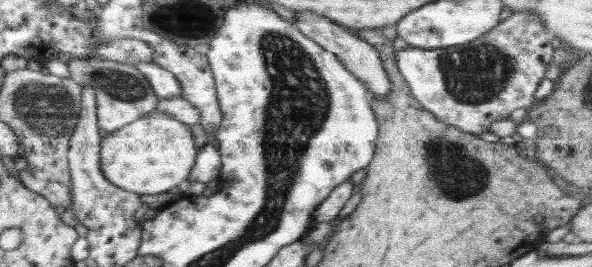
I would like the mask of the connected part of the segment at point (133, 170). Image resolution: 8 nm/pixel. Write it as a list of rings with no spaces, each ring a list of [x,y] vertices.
[[[154,110],[146,117],[110,133],[100,145],[99,160],[103,175],[113,185],[139,195],[174,190],[189,179],[198,154],[189,127],[167,113]]]

